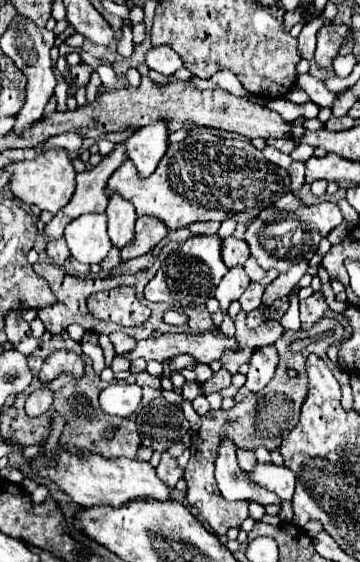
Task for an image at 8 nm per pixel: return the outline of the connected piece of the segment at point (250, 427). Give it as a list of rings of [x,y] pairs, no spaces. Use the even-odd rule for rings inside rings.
[[[280,365],[276,369],[274,379],[264,387],[260,393],[252,393],[246,387],[242,387],[234,401],[236,405],[230,411],[208,411],[202,415],[202,427],[196,433],[196,443],[190,447],[190,463],[184,471],[186,479],[186,499],[192,507],[198,509],[198,513],[208,521],[210,529],[222,537],[230,527],[240,527],[242,521],[248,517],[248,505],[250,501],[226,501],[218,489],[218,483],[214,479],[214,461],[220,447],[220,437],[228,437],[236,449],[244,451],[256,451],[258,447],[266,447],[268,451],[280,449],[280,443],[288,431],[292,431],[298,423],[300,407],[306,399],[306,375],[298,373],[296,379],[284,377],[280,381]]]

